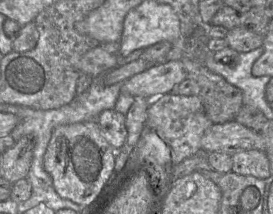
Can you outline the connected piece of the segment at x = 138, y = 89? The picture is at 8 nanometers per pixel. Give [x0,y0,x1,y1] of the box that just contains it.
[120,60,188,99]

